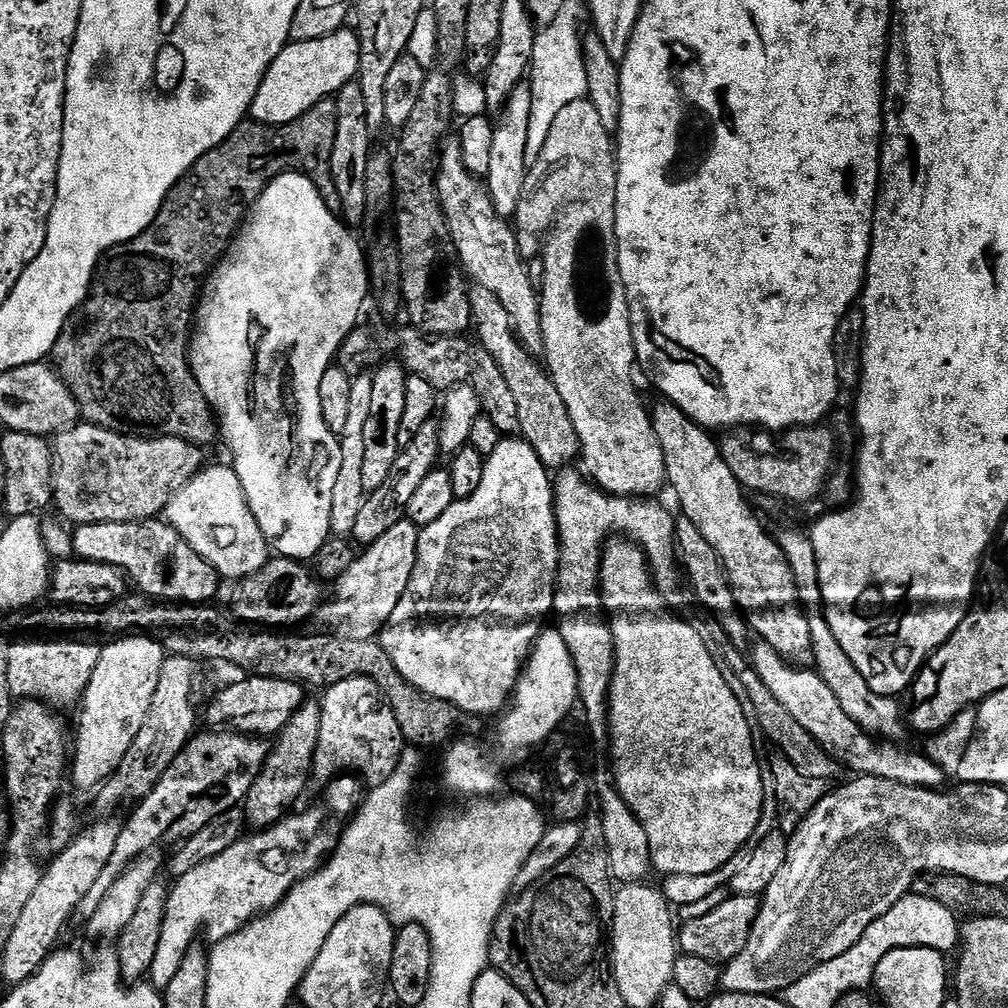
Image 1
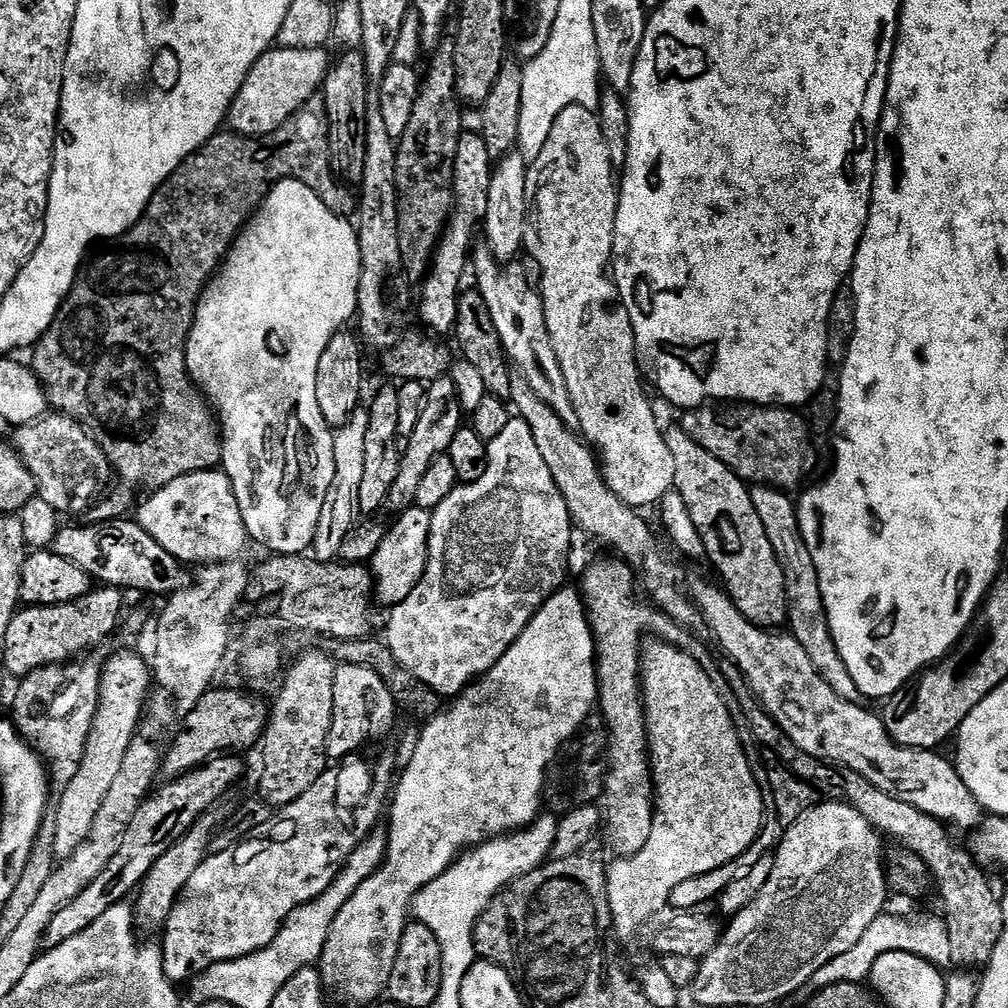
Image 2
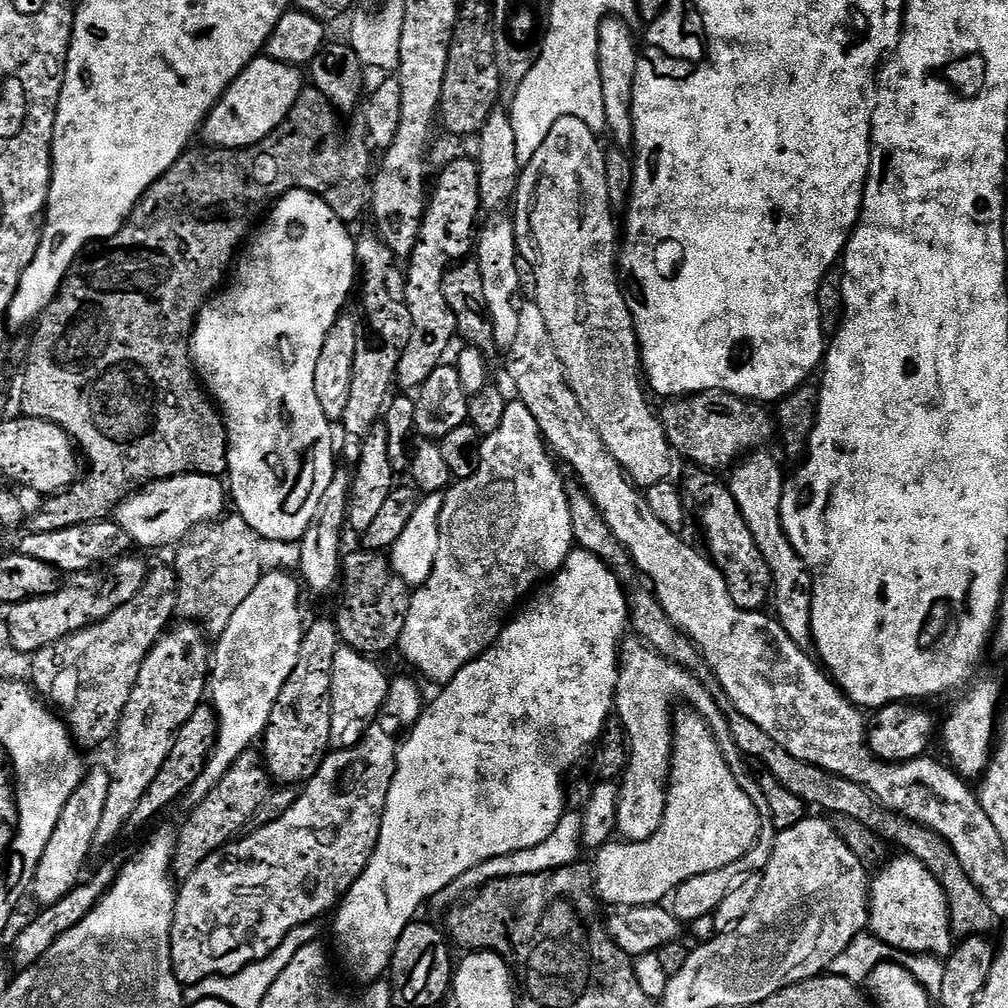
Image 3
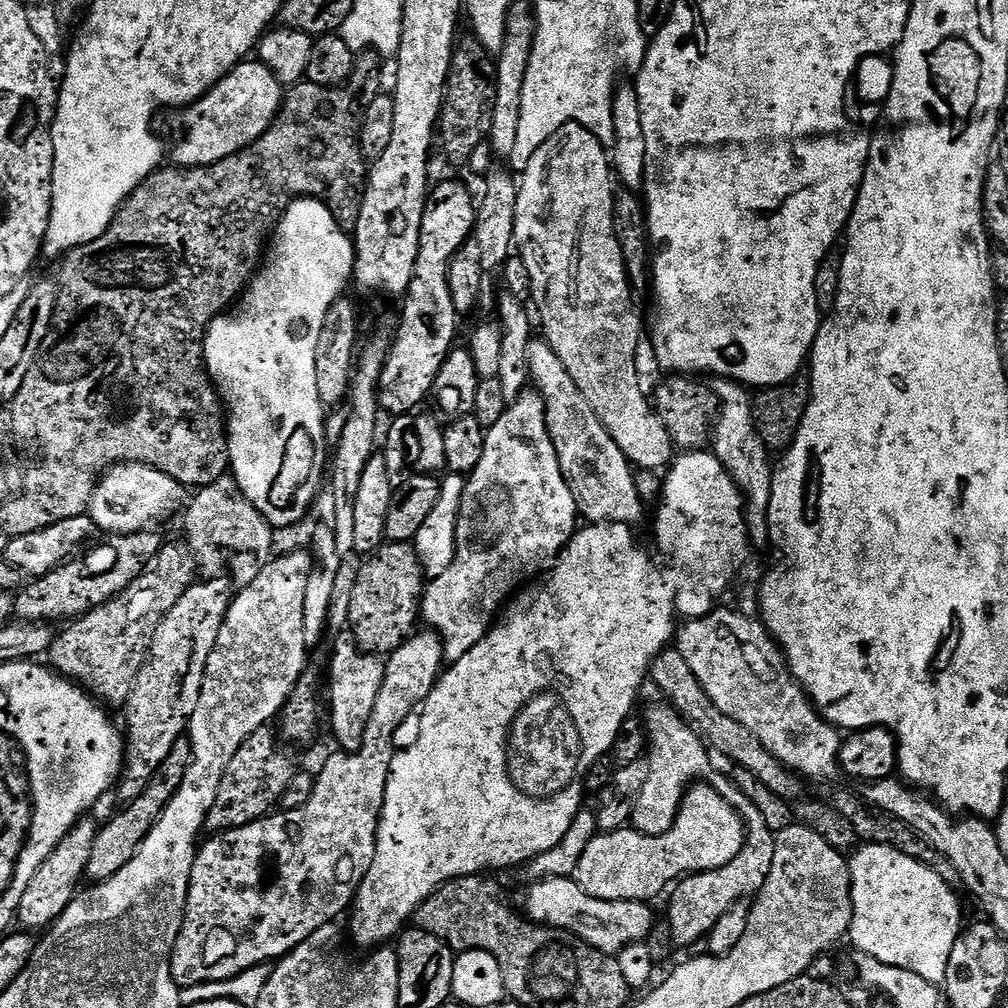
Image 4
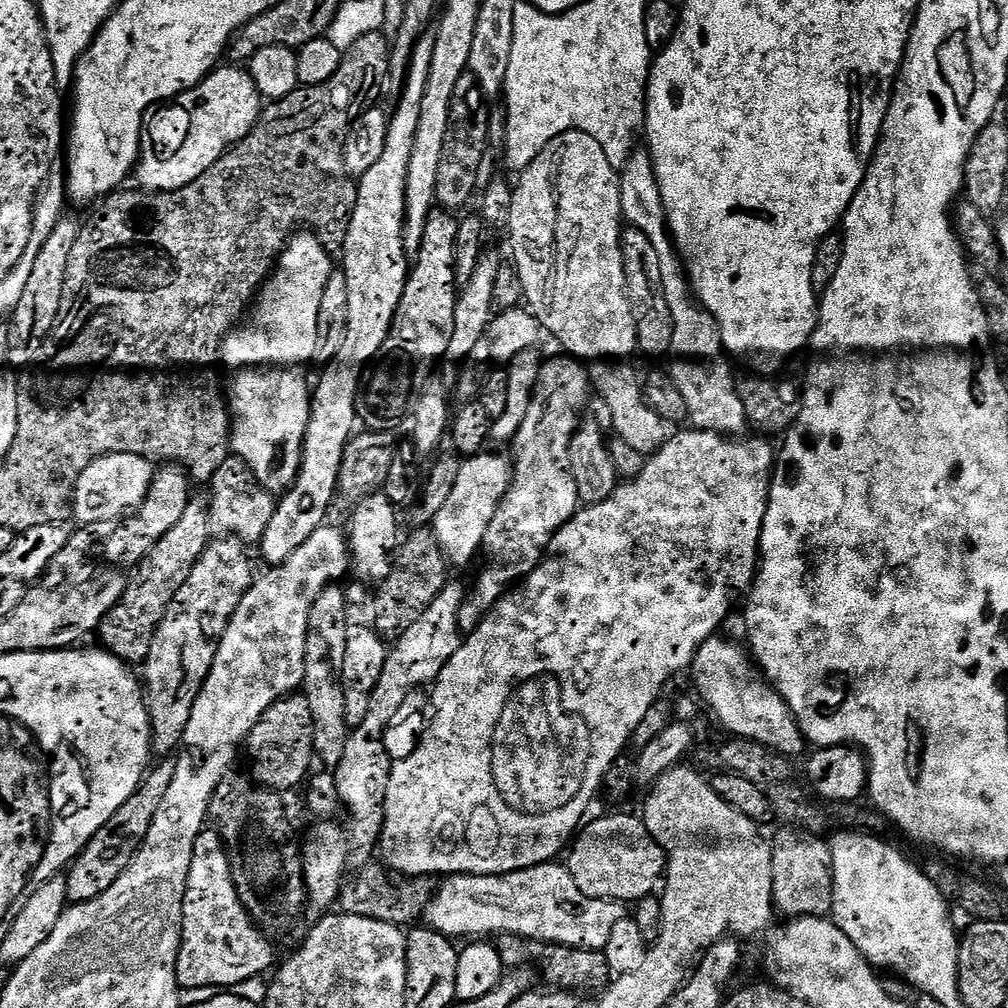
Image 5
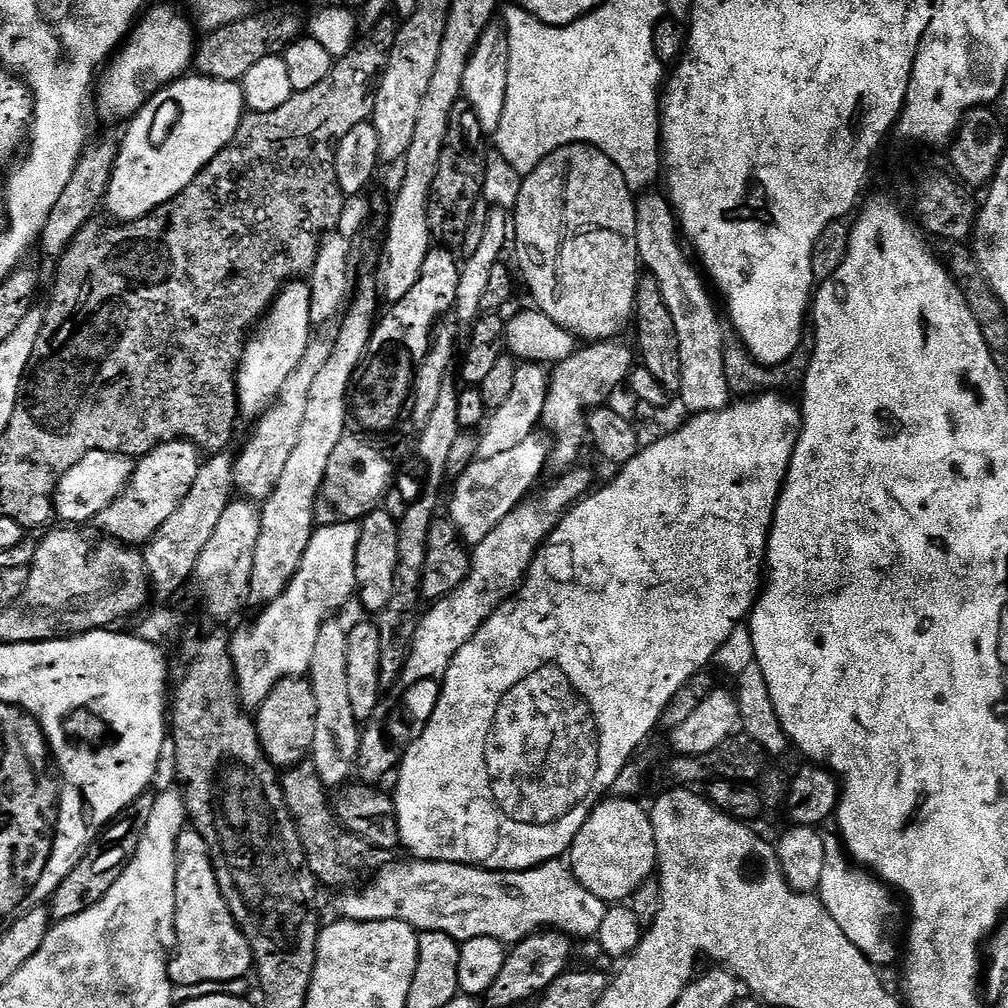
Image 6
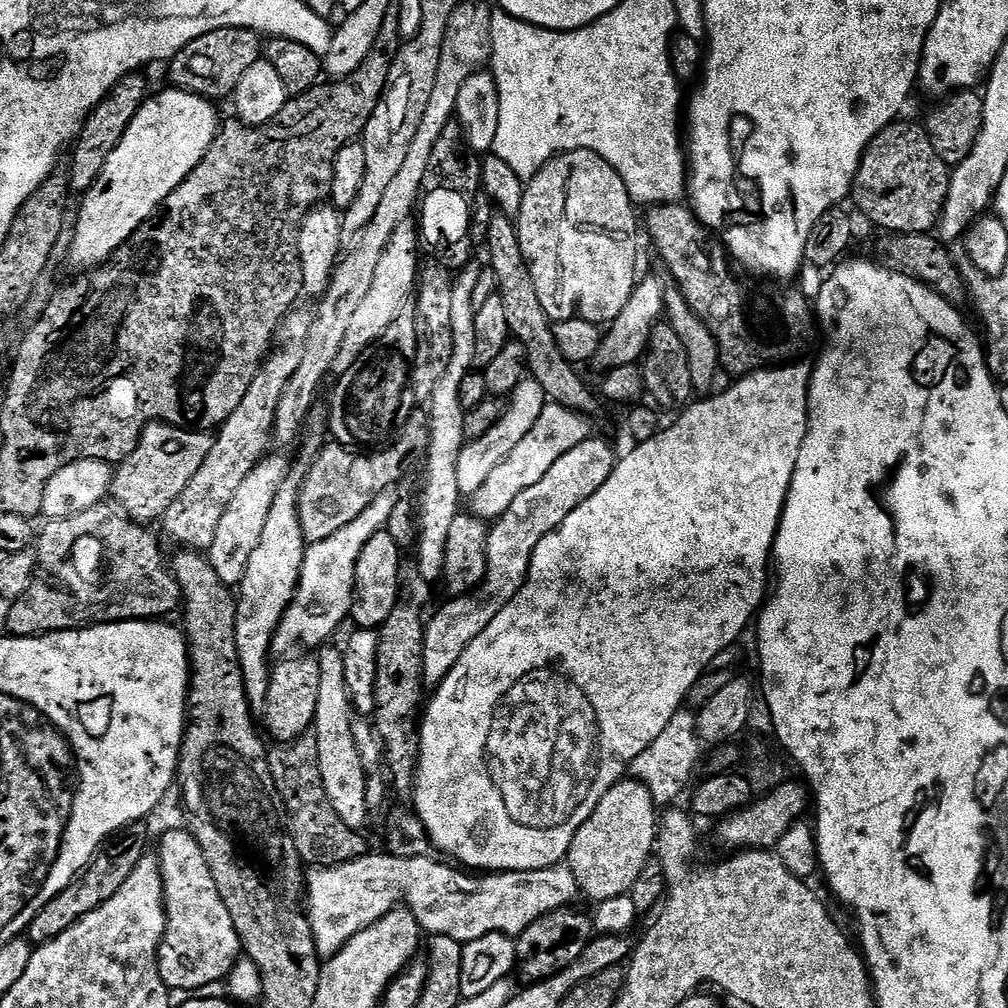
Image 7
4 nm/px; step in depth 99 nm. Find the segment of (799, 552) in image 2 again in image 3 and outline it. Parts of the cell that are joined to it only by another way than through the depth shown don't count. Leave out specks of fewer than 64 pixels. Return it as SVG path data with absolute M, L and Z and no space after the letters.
M757 450L743 457L731 469L730 475L732 477L727 477L726 480L728 488L754 542L758 542L758 550L762 550L762 558L766 558L772 575L770 604L771 607L776 607L774 619L799 648L811 649L813 647L812 577L808 575L804 559L789 542L780 518L780 499L784 493L786 472L780 469L779 462L768 453L768 450Z

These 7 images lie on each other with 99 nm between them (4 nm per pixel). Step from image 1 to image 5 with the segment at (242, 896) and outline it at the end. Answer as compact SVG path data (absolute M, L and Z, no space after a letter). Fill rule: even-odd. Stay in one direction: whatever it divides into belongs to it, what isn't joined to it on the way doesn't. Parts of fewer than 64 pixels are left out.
M368 713L366 718L368 724L362 722L357 728L351 729L342 762L334 768L340 803L346 812L348 808L349 820L345 824L317 823L317 828L312 832L313 840L308 845L305 843L302 848L304 884L308 887L306 904L316 914L327 913L331 909L328 907L331 904L333 907L339 901L346 877L365 867L373 859L380 834L384 830L384 803L394 760L391 757L380 760L380 756L387 752L384 749L384 732L387 731L384 720L376 724L376 720L372 720ZM201 832L192 851L184 894L184 921L176 963L177 984L184 990L232 990L250 978L263 977L264 971L277 963L272 944L267 939L271 940L257 927L248 911L243 906L238 907L236 884L232 880L232 861L219 832Z

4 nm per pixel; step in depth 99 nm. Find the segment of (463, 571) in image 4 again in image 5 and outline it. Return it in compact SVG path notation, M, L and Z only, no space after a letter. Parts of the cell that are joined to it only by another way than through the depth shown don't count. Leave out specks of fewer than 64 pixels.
M559 354L553 360L545 359L540 366L536 390L532 393L532 401L523 419L521 428L510 441L510 460L512 463L512 485L498 506L494 518L490 518L490 526L486 526L482 556L492 565L484 568L476 576L472 588L467 589L464 604L460 607L461 633L470 634L483 622L485 616L500 603L505 592L517 582L523 581L537 568L546 555L546 549L552 543L552 536L562 526L566 526L581 507L578 486L574 482L574 474L570 470L570 442L577 428L582 423L580 411L588 404L590 393L590 372L581 361L567 355Z

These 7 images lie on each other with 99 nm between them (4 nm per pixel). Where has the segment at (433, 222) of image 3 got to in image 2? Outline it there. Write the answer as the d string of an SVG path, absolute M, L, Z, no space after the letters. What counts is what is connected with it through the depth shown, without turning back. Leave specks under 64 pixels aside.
M480 134L461 135L456 157L452 159L452 211L444 226L444 232L440 235L440 242L431 255L430 267L423 277L424 285L420 288L420 320L429 328L429 333L448 334L455 326L459 304L457 297L462 288L460 279L464 276L464 267L467 264L469 267L469 256L474 248L472 239L478 236L478 229L486 214L486 198L492 181L493 166L493 158L487 152L486 143Z

